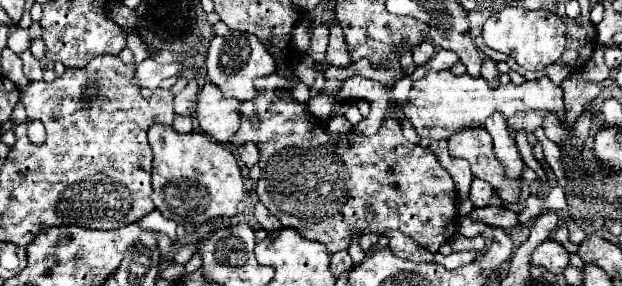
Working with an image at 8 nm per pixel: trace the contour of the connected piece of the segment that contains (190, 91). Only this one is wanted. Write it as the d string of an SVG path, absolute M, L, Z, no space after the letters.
M190 80L186 84L186 88L180 94L176 94L176 98L174 98L174 110L176 110L176 114L194 114L196 94L198 94L198 86L196 86L194 80Z

